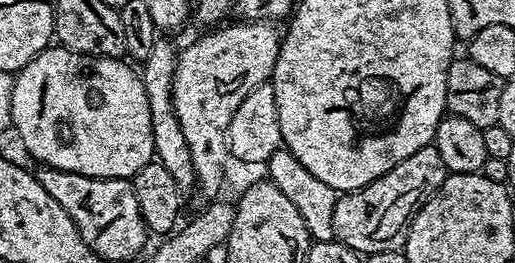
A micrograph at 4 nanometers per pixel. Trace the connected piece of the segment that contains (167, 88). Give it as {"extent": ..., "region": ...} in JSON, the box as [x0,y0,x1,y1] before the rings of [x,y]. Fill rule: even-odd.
{"extent":[140,39,199,191],"region":[[[159,39],[155,47],[151,47],[151,55],[140,66],[141,82],[147,91],[147,107],[151,107],[151,135],[153,136],[153,148],[156,160],[161,162],[167,171],[171,171],[172,177],[177,181],[177,186],[183,191],[189,191],[193,184],[199,181],[195,171],[195,163],[191,159],[191,147],[187,147],[187,138],[183,136],[183,127],[179,125],[179,119],[175,113],[173,102],[173,80],[175,79],[175,67],[177,66],[178,46],[173,46],[169,39]]]}

